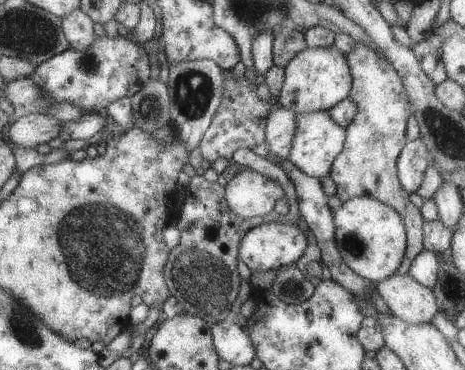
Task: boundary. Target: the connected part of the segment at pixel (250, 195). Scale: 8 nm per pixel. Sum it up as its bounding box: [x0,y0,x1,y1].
[225,169,286,218]

